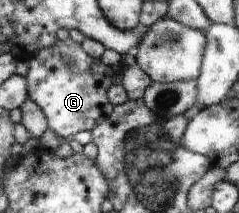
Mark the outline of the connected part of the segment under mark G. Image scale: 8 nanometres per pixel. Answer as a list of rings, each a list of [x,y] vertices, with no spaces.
[[[70,37],[63,41],[54,39],[53,43],[51,50],[40,46],[36,54],[29,57],[29,73],[25,79],[28,98],[44,112],[48,129],[64,142],[81,131],[91,132],[111,115],[114,106],[109,102],[108,90],[113,86],[113,71],[101,59],[87,55],[82,45]]]

